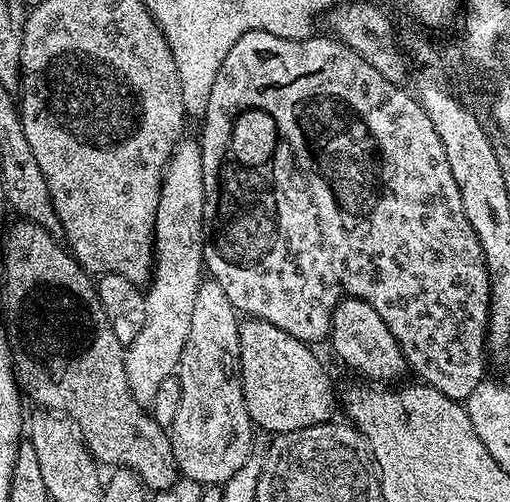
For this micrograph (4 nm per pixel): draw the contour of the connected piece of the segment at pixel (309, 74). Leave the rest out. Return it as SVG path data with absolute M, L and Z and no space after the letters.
M254 30L253 32L245 32L245 36L241 36L241 40L237 40L237 44L233 44L233 48L229 48L229 52L223 55L223 63L217 72L217 80L213 80L213 92L209 92L209 108L201 119L201 126L203 126L203 138L201 137L203 187L205 188L203 224L206 234L203 240L203 261L206 273L214 281L219 282L221 288L225 288L225 296L229 296L229 300L240 315L265 320L269 324L281 328L281 332L289 332L289 336L308 344L316 344L315 342L321 341L322 338L324 341L330 335L331 317L335 311L335 306L341 299L360 298L365 300L365 304L373 304L377 316L381 316L381 320L385 320L389 332L393 332L393 336L397 340L401 352L407 358L407 365L413 374L415 370L416 376L419 377L416 379L422 380L428 386L437 388L437 392L449 396L455 402L463 402L469 396L469 392L473 392L473 388L477 388L477 384L481 384L485 380L486 374L483 373L487 370L487 362L489 363L487 321L491 315L491 277L487 271L485 256L481 252L481 240L477 240L477 232L473 232L473 224L469 224L469 216L465 216L465 208L461 204L461 192L457 192L457 180L453 180L453 172L449 168L449 160L445 156L441 136L437 136L437 128L433 128L433 120L429 120L429 116L425 112L425 108L419 103L418 97L414 93L406 94L400 83L385 80L385 76L381 76L381 72L377 72L377 68L373 68L373 64L369 64L364 58L357 56L357 52L353 52L353 48L349 48L336 37L326 37L282 38L281 36L273 36L269 32Z

